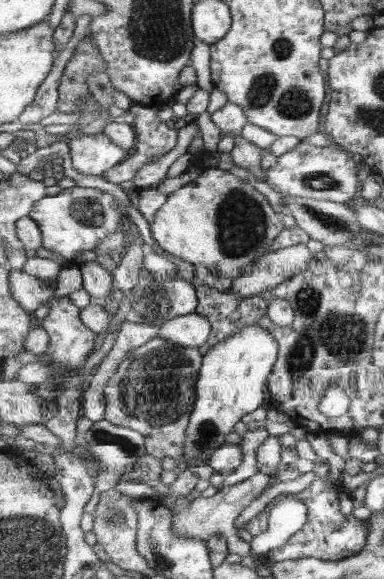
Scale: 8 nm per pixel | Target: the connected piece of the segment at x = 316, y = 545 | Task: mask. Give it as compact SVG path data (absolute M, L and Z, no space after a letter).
M315 475L312 482L302 492L298 494L281 494L275 497L267 506L247 523L249 533L255 537L263 533L269 525L271 510L285 497L293 497L304 501L308 507L308 521L306 526L298 531L279 550L268 552L269 559L276 561L301 558L317 558L327 561L339 561L358 554L367 543L368 523L362 519L357 519L352 513L345 515L341 509L340 502L341 489L338 487L338 480L331 481L328 477L321 478Z

